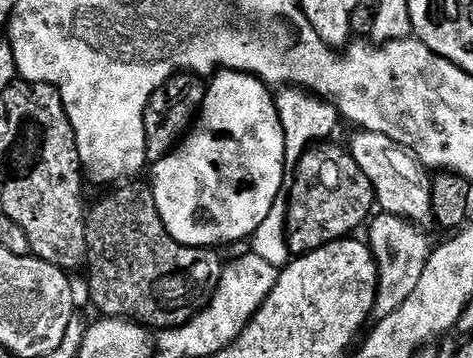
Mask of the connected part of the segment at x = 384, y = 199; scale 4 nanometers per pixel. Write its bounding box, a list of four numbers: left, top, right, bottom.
[349,131,431,224]

